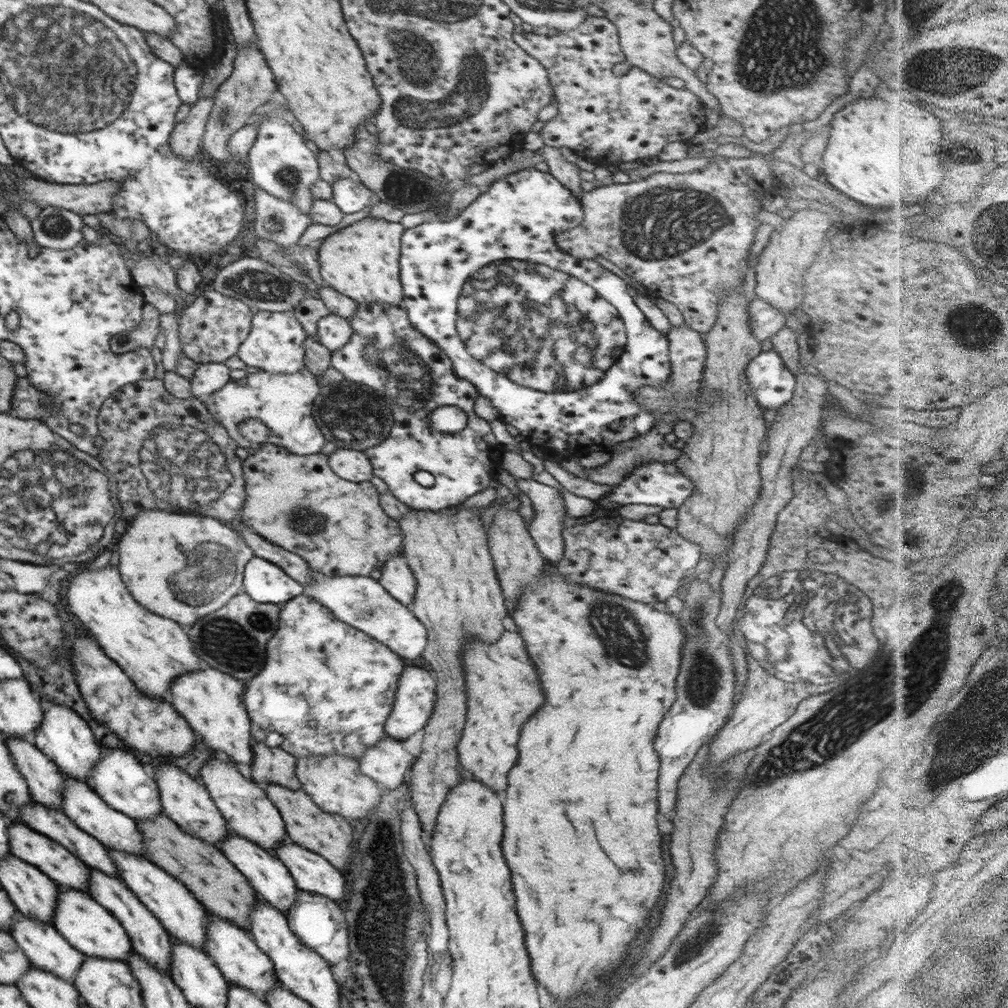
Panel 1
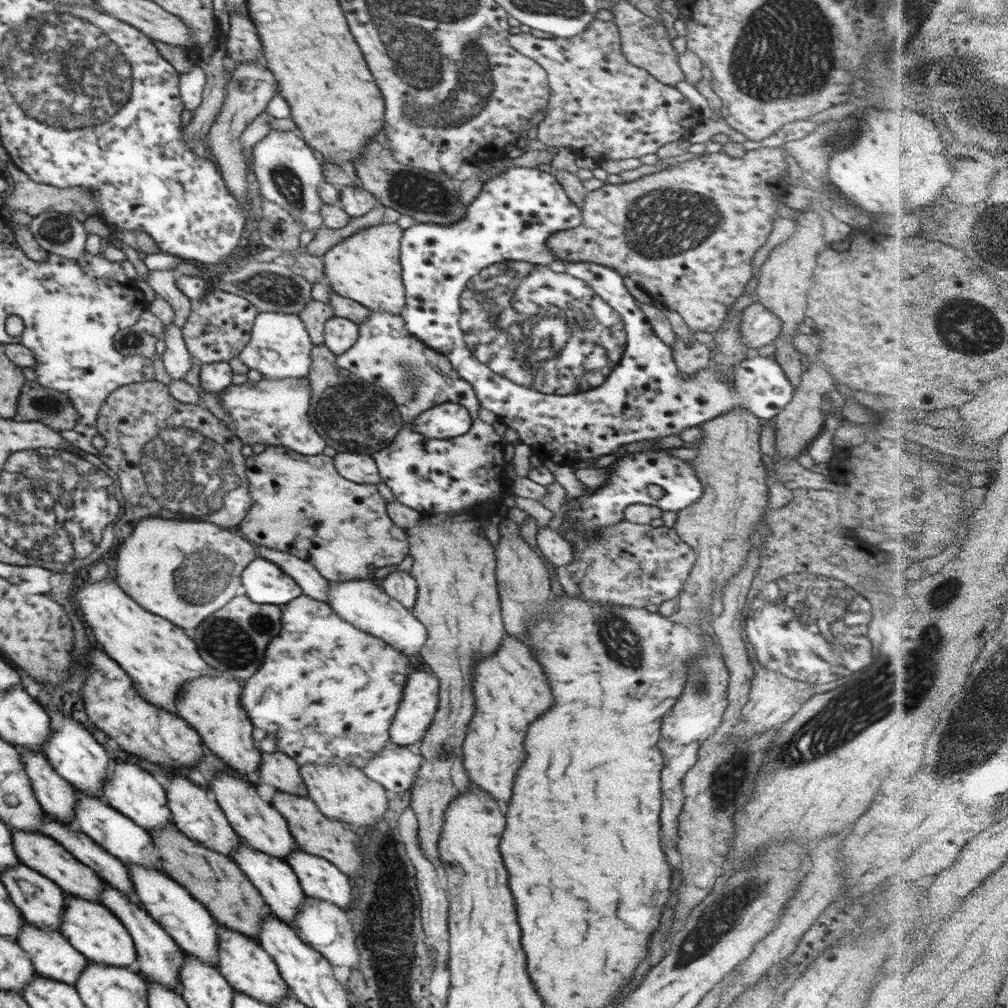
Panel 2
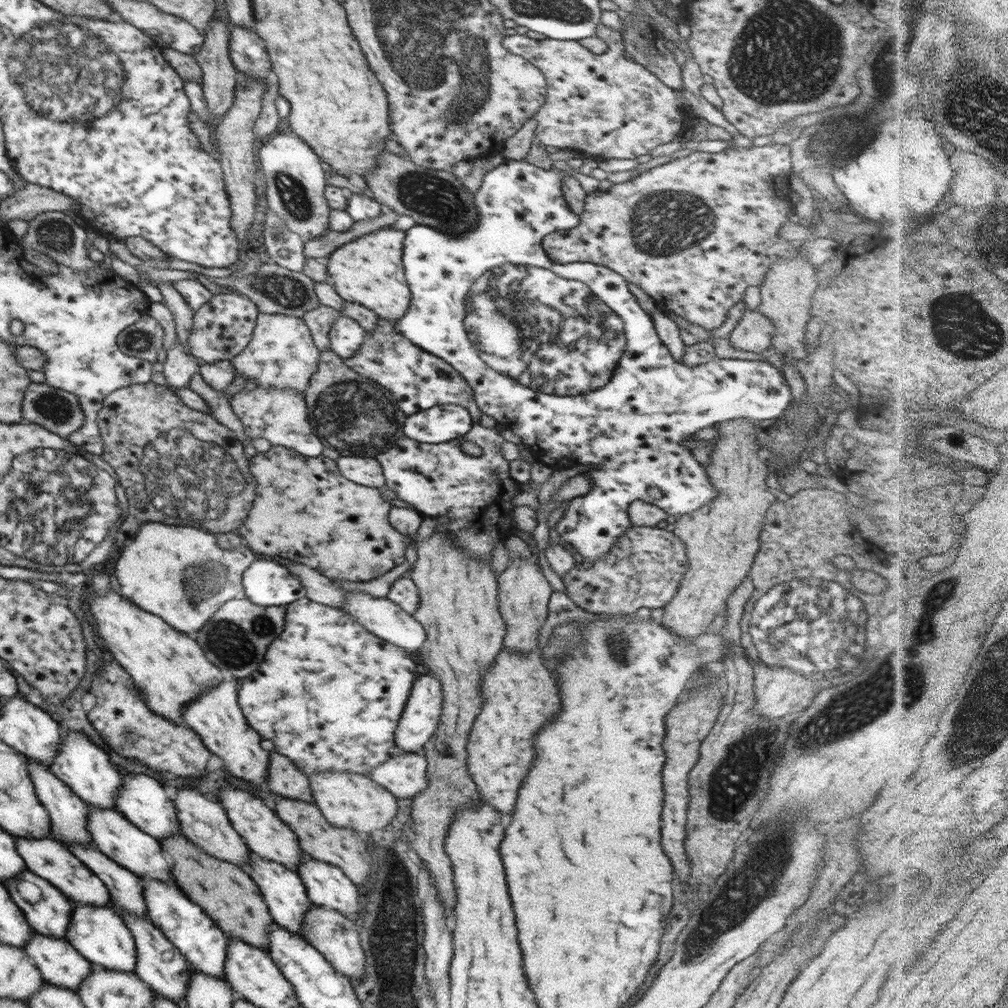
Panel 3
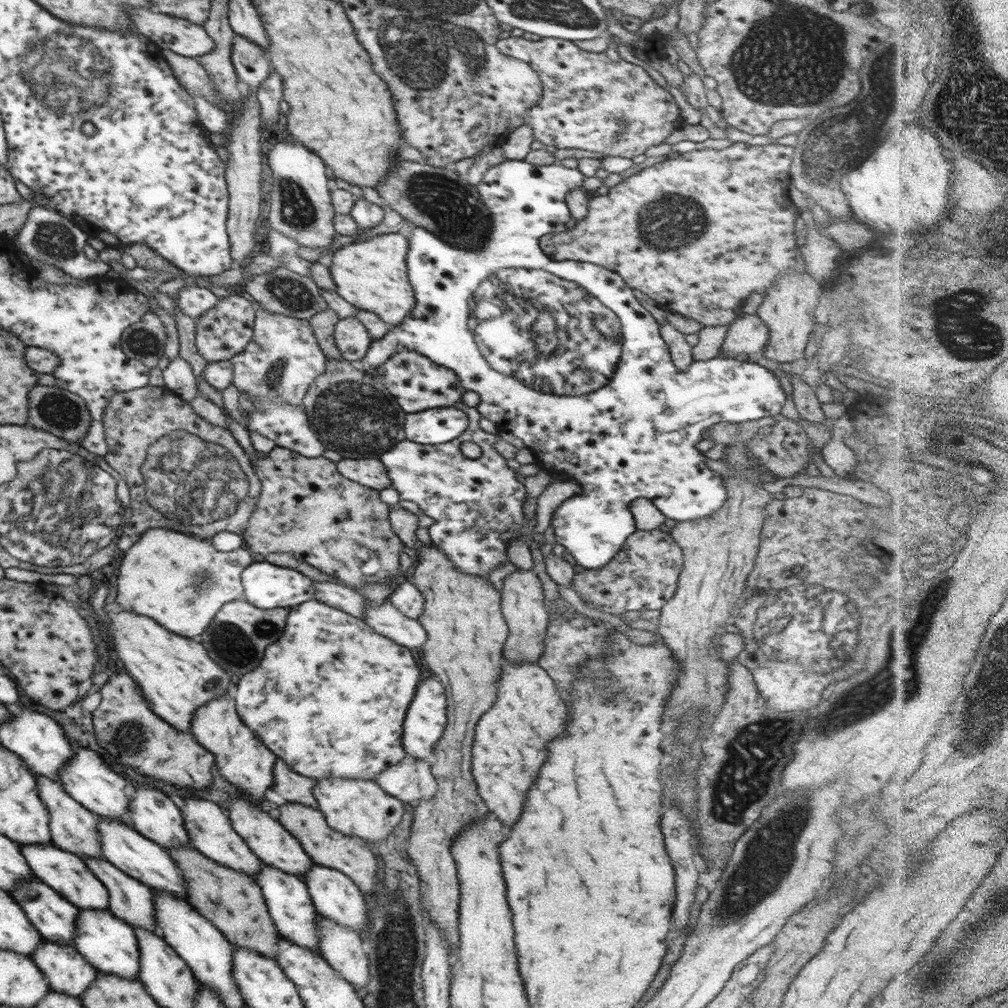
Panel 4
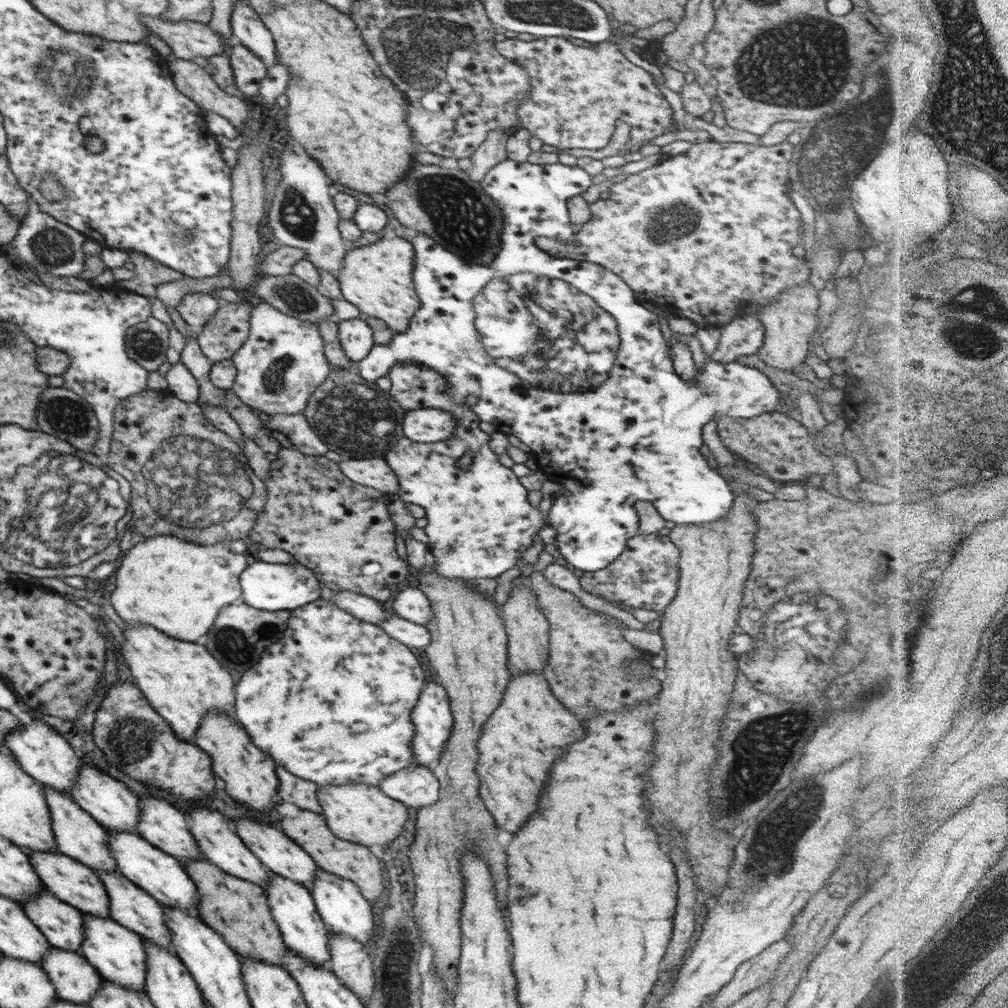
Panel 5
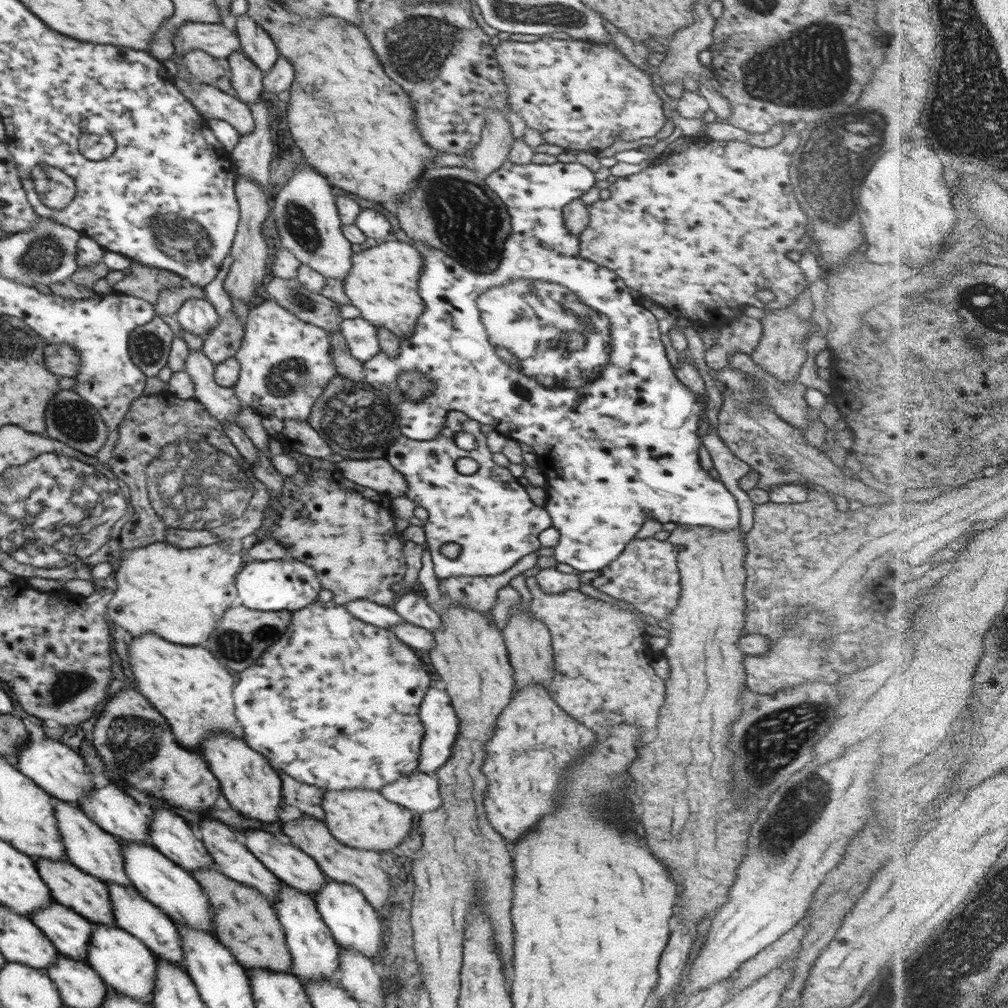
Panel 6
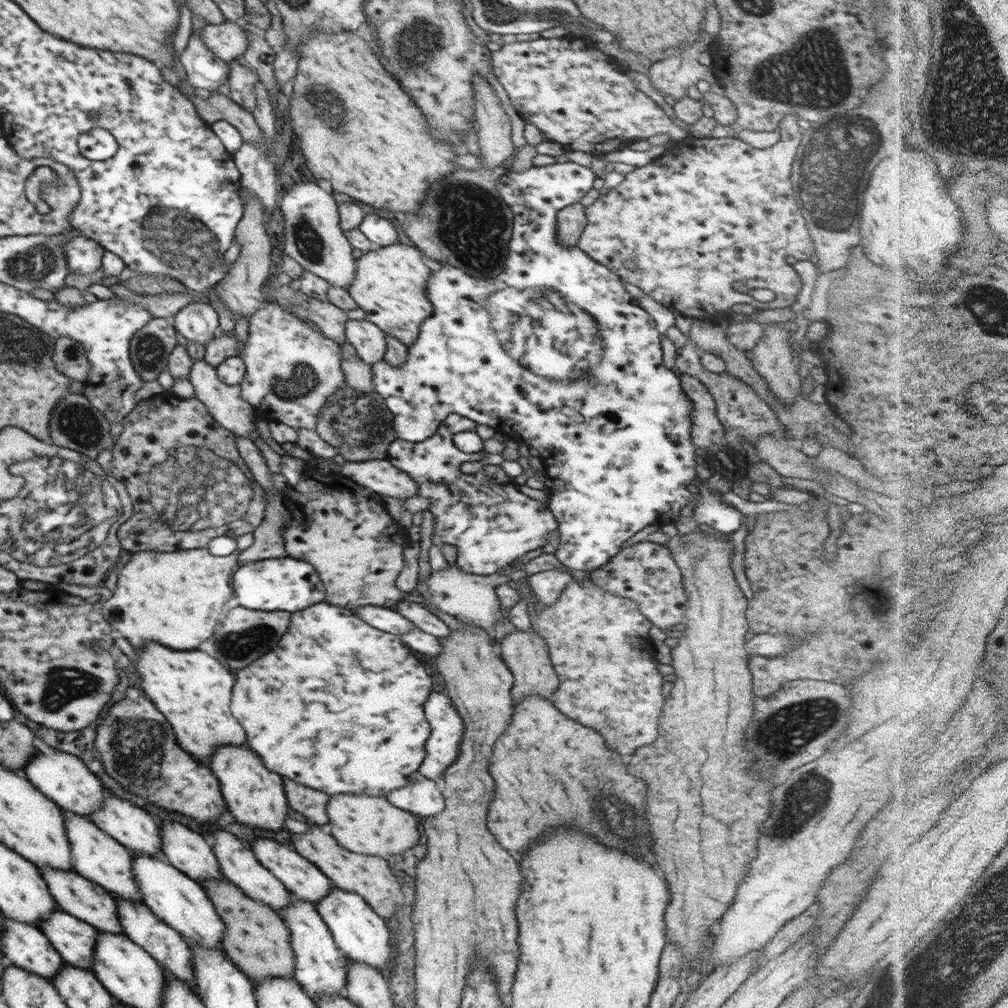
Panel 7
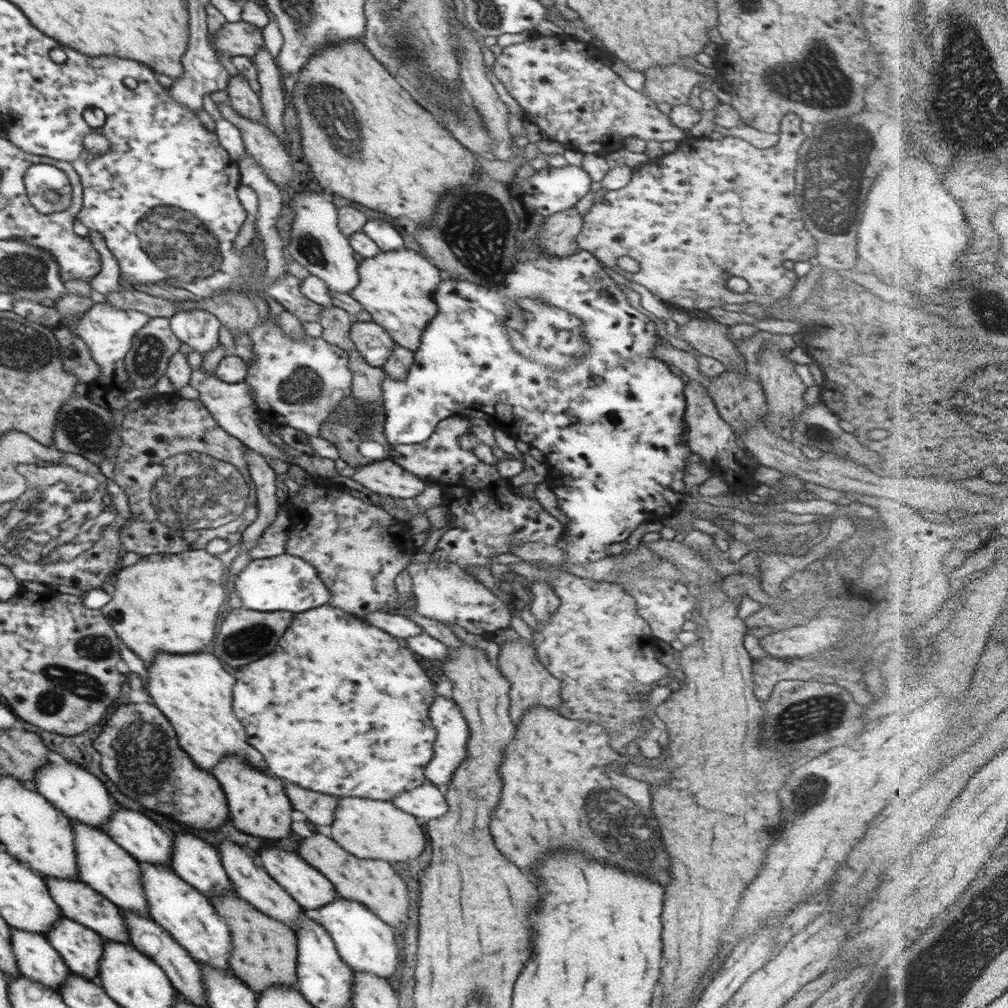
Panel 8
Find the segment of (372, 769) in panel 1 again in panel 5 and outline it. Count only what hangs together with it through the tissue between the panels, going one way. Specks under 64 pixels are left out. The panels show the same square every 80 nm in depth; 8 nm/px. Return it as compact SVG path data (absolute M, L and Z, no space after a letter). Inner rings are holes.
M414 762L404 770L384 777L379 782L380 790L407 807L419 810L433 805L439 799L439 780L432 769L426 767Z

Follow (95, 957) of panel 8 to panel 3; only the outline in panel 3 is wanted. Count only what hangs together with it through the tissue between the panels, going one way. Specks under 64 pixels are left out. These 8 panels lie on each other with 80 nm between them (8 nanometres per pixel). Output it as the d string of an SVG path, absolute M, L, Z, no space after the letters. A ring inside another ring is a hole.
M26 869L16 877L3 880L11 899L22 909L25 919L36 933L46 936L65 938L65 934L72 914L72 902L50 882L38 878ZM16 880L27 880L40 888L42 900L34 904L24 901L16 888Z

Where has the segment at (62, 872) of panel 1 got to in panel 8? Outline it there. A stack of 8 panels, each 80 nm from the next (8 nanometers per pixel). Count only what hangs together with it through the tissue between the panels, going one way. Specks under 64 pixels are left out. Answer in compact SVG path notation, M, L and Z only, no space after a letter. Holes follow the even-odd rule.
M46 879L50 888L49 893L52 900L61 908L64 917L75 920L97 932L104 940L119 943L130 943L129 932L125 925L125 919L119 906L111 903L103 894L96 892L89 884L80 882L80 879Z

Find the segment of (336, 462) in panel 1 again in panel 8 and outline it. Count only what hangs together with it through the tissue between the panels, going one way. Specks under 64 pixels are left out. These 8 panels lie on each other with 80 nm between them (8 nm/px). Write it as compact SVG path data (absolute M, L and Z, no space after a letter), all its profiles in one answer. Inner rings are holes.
M389 457L356 467L351 478L371 492L394 499L413 500L427 488L421 478Z

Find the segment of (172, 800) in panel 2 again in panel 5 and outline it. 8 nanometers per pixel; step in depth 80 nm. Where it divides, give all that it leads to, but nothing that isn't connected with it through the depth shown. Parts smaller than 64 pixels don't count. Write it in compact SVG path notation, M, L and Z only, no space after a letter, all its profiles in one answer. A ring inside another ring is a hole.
M198 806L187 815L188 825L192 836L198 843L203 858L221 868L224 872L243 878L244 880L267 887L270 870L266 868L259 858L243 843L236 834L233 824L229 818L217 810L210 810L206 806Z

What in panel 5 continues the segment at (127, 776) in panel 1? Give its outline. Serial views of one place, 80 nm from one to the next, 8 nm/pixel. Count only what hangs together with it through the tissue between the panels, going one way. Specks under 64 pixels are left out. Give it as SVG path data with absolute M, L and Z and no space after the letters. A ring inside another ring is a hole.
M150 794L140 797L140 799L139 821L136 825L137 834L145 838L156 848L177 858L182 864L186 864L189 860L204 859L196 839L190 832L187 815L174 808L170 802L154 798Z

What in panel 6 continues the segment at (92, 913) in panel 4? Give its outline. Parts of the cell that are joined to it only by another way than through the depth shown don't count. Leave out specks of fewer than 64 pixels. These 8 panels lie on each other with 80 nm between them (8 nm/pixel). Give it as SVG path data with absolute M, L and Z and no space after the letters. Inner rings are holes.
M95 925L87 948L87 963L98 973L108 989L128 996L134 1002L152 1005L156 986L156 956L138 937L123 928L117 925Z

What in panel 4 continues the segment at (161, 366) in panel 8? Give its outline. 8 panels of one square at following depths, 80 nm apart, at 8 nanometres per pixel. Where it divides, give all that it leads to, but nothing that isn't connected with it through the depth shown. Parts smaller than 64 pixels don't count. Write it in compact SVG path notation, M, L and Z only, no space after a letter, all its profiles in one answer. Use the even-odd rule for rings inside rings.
M148 312L121 334L121 347L130 359L139 360L151 369L165 355L166 339L163 322L155 313Z

